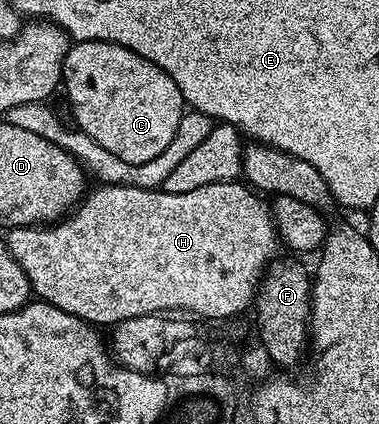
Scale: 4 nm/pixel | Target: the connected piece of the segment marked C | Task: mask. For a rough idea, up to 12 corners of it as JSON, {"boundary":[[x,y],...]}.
{"boundary":[[109,41],[69,48],[79,129],[135,165],[186,112],[166,71]]}

